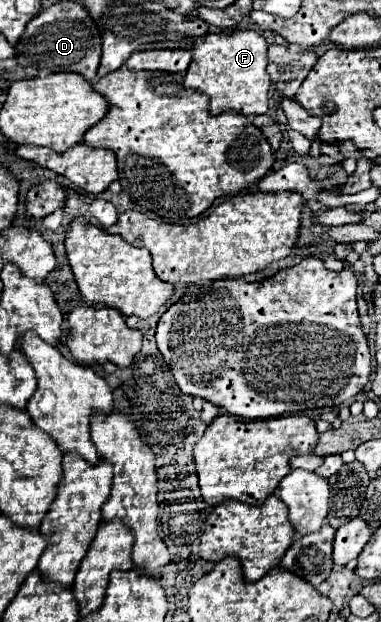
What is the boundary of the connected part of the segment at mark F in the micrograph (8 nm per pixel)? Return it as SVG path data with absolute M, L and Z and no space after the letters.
M237 29L233 33L207 33L195 39L193 61L185 73L185 87L211 97L209 113L237 111L241 115L263 115L269 105L269 73L265 71L267 43L257 31Z

